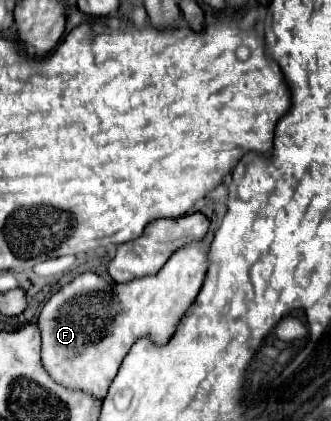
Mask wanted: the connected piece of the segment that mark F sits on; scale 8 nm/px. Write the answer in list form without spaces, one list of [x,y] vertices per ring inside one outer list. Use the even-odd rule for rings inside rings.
[[[195,241],[177,249],[157,275],[133,279],[131,283],[107,285],[95,273],[75,277],[43,305],[37,321],[43,337],[41,357],[45,369],[61,385],[103,399],[123,357],[139,337],[149,335],[157,345],[171,339],[177,321],[195,301],[207,269],[209,253],[201,241]]]

